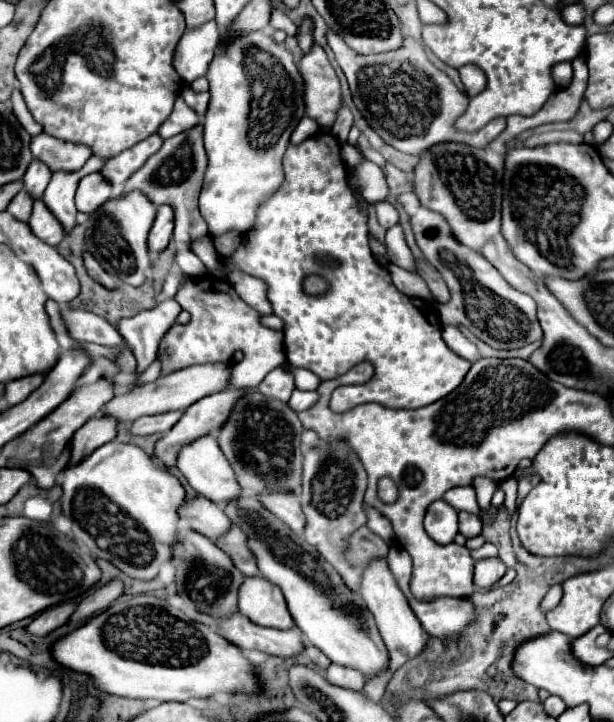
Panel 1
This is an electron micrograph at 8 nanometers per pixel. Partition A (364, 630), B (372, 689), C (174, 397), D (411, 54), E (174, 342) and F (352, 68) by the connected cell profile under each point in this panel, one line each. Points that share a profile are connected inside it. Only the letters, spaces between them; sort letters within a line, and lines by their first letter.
A
B
C
D F
E

